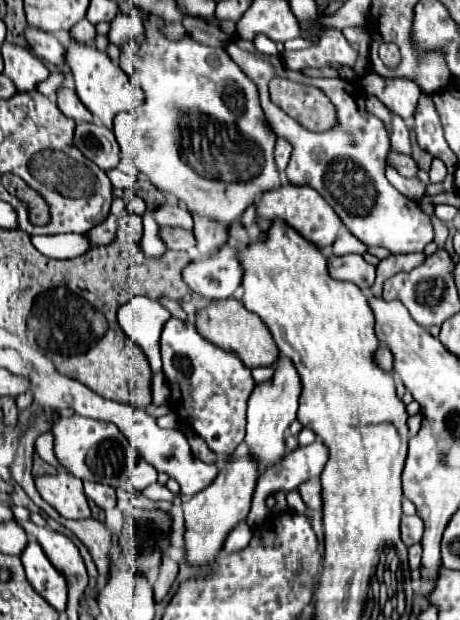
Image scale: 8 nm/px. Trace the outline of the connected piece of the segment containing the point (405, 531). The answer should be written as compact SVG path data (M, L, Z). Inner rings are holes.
M402 516L402 538L406 546L412 546L422 540L424 524L418 516Z

